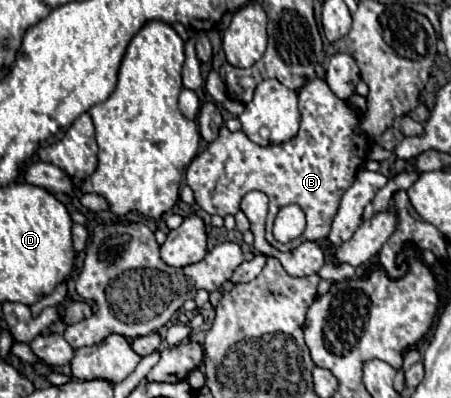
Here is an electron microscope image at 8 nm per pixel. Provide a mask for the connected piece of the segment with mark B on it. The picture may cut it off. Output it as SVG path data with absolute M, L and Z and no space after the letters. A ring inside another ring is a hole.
M316 78L300 88L298 108L302 120L300 130L292 140L260 146L254 144L244 132L230 132L222 126L218 138L192 160L186 172L186 182L194 190L196 204L204 212L218 214L222 218L236 214L240 210L240 200L248 192L264 192L270 198L266 240L280 252L290 252L308 240L318 242L328 238L340 198L352 186L356 170L366 160L372 146L370 138L364 134L354 134L360 116L344 100L336 98L324 80ZM286 204L298 204L304 210L306 232L288 244L280 244L272 236L272 224L278 210Z

